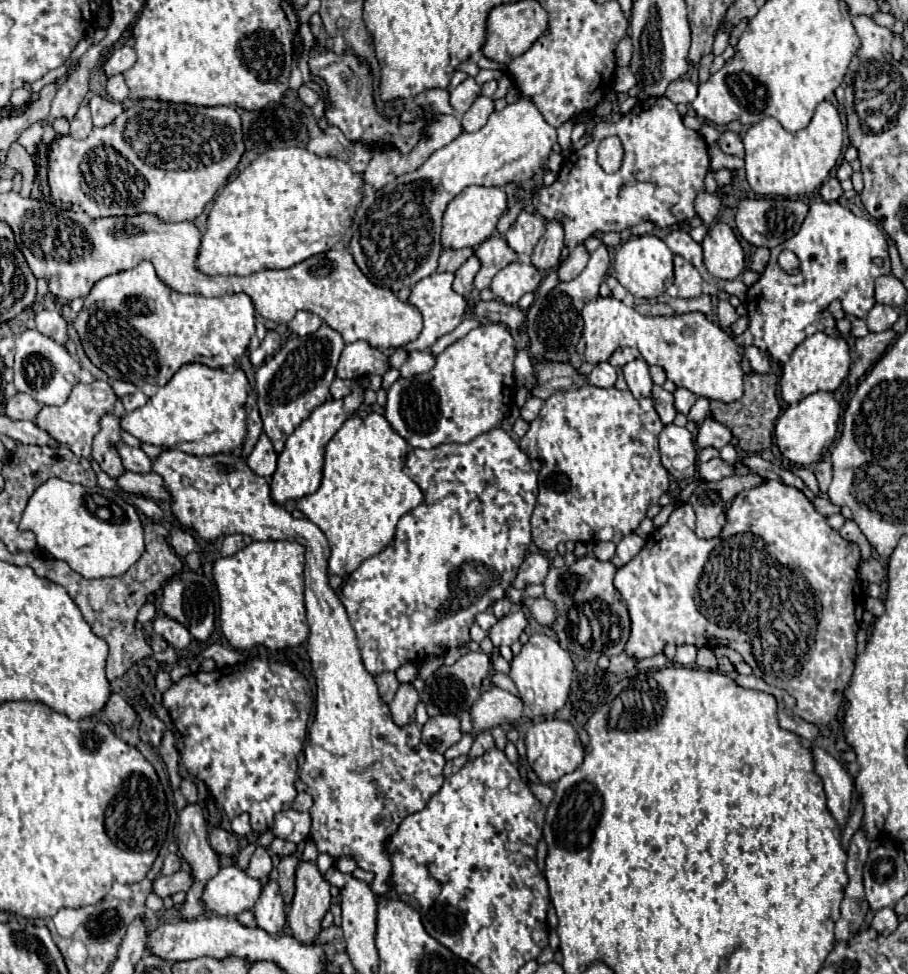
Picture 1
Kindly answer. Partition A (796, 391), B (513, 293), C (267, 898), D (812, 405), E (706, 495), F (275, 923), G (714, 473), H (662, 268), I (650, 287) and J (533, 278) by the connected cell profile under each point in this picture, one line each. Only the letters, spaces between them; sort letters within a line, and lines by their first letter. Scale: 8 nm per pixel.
A
B J
C F
D
E
G
H I

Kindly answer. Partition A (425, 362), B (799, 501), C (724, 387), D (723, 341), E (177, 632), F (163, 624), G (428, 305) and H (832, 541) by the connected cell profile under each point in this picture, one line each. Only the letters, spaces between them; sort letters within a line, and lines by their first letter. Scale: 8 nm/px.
A
B H
C D
E F
G

